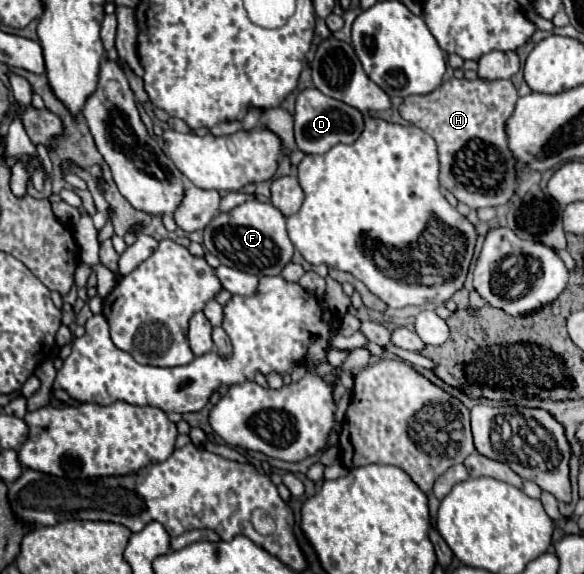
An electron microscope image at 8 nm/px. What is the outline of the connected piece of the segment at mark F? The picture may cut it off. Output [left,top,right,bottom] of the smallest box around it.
[205,201,295,275]

